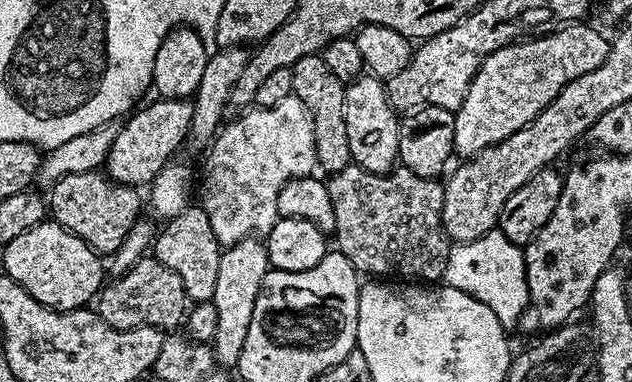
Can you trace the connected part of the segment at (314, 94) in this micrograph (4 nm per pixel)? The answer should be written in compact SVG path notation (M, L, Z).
M317 53L302 57L291 68L293 77L292 94L299 97L312 118L314 137L316 138L316 162L324 173L341 171L349 166L352 154L346 141L346 121L342 113L342 97L345 84L334 73L330 73L323 54Z

